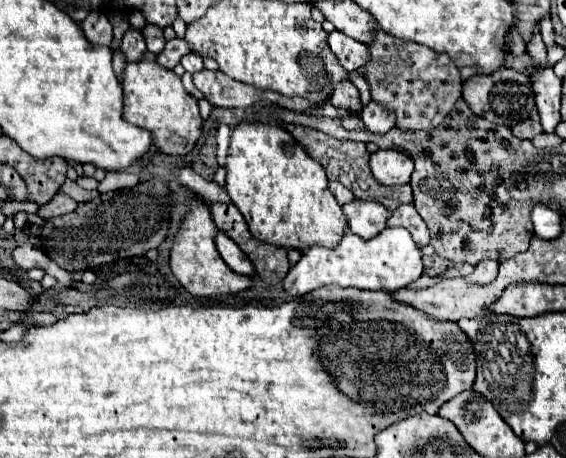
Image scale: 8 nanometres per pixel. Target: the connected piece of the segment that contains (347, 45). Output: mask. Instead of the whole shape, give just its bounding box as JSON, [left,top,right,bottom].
[329,30,369,72]

